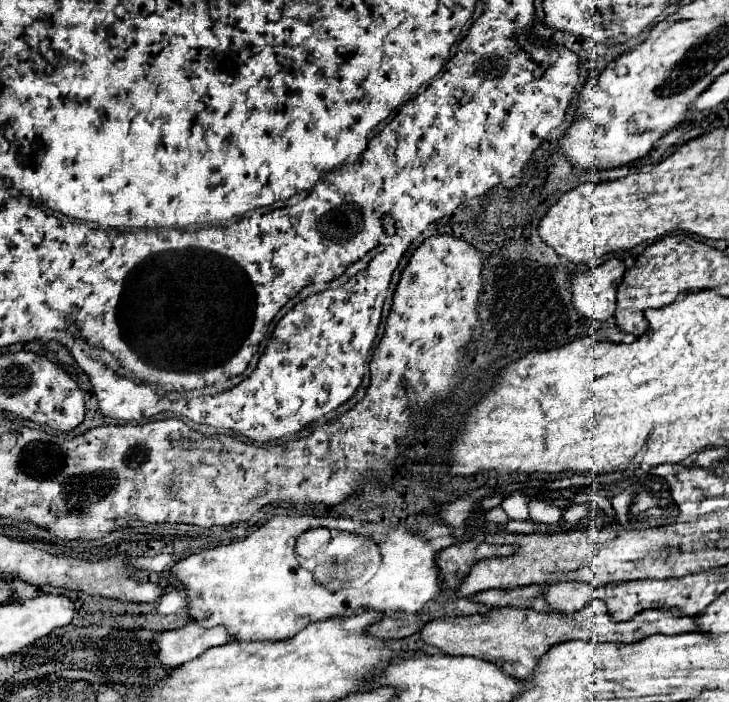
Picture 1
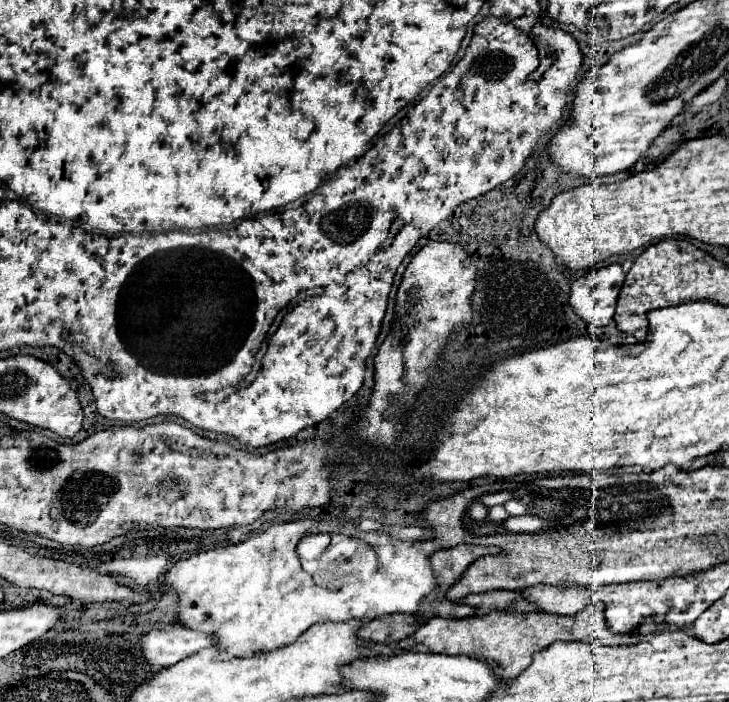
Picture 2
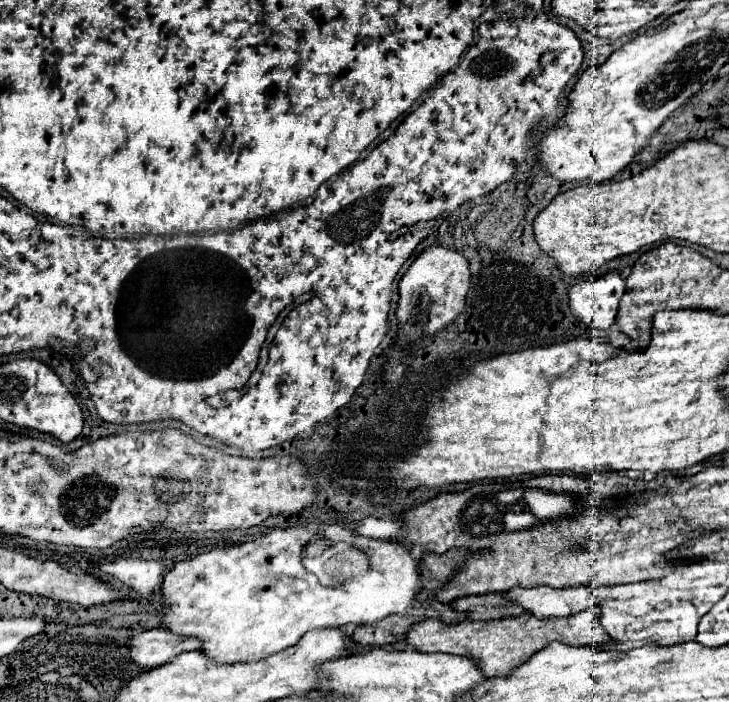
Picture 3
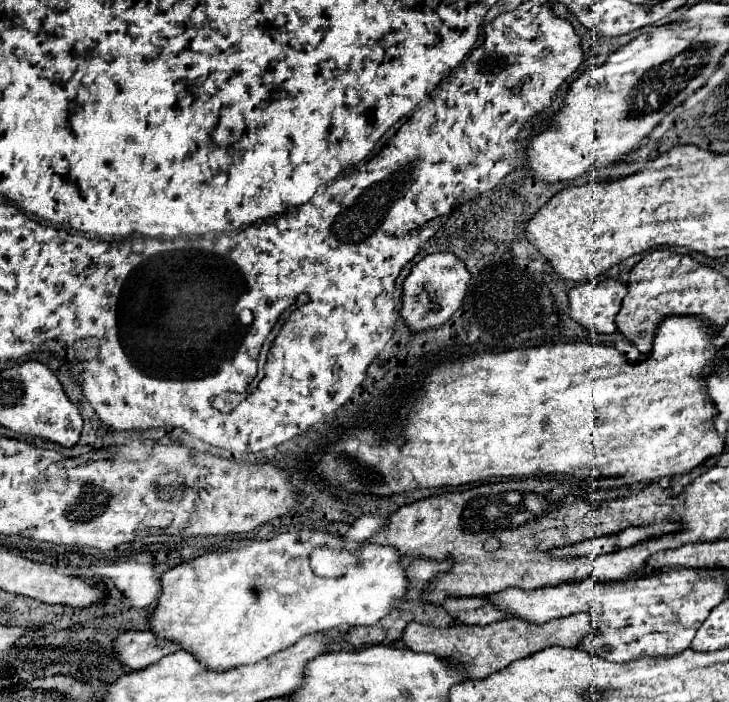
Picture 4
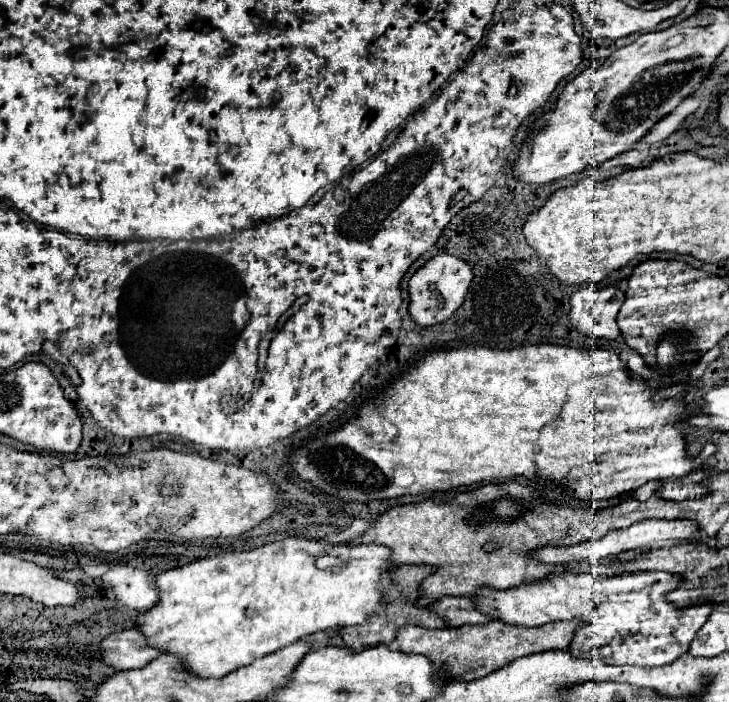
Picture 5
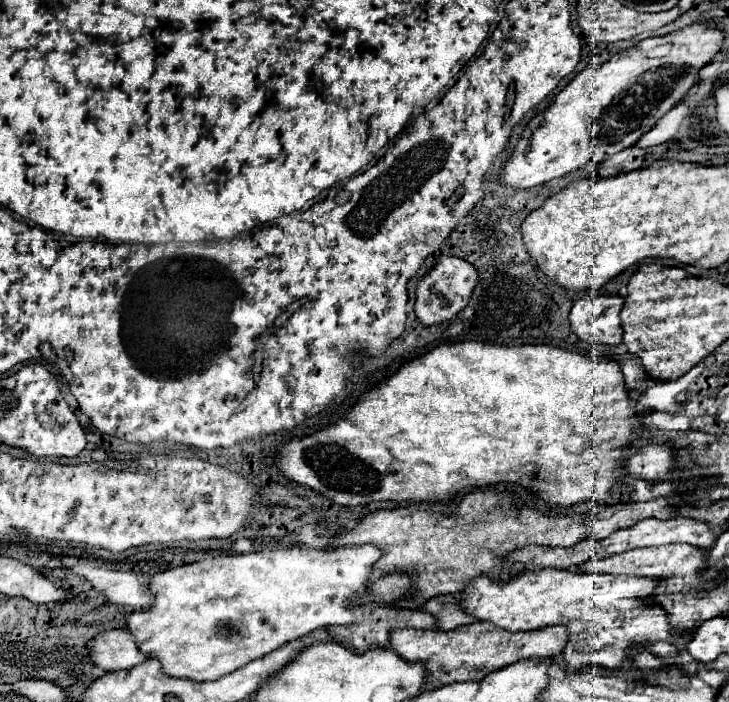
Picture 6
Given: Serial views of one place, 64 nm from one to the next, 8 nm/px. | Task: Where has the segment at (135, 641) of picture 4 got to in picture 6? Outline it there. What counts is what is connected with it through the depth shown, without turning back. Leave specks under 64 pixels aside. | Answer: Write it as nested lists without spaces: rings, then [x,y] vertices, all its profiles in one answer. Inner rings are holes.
[[[128,630],[102,632],[88,642],[88,648],[90,648],[90,660],[106,672],[128,670],[148,658],[136,648],[134,636],[130,636]]]

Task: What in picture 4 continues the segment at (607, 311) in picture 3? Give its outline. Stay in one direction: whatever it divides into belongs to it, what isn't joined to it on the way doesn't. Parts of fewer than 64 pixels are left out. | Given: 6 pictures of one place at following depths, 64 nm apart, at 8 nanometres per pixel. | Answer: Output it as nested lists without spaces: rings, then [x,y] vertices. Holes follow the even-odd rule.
[[[616,280],[580,284],[570,290],[570,318],[596,334],[614,334],[614,318],[626,292]]]

